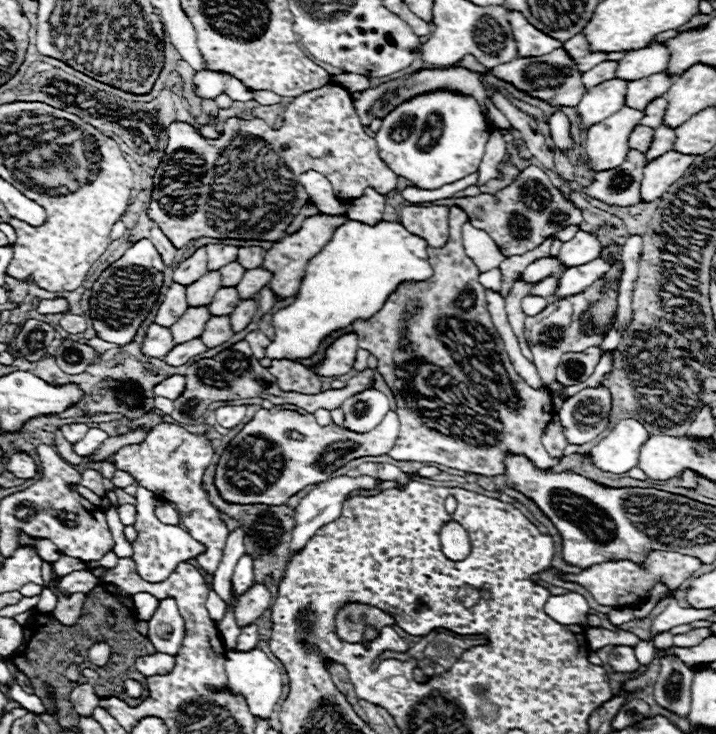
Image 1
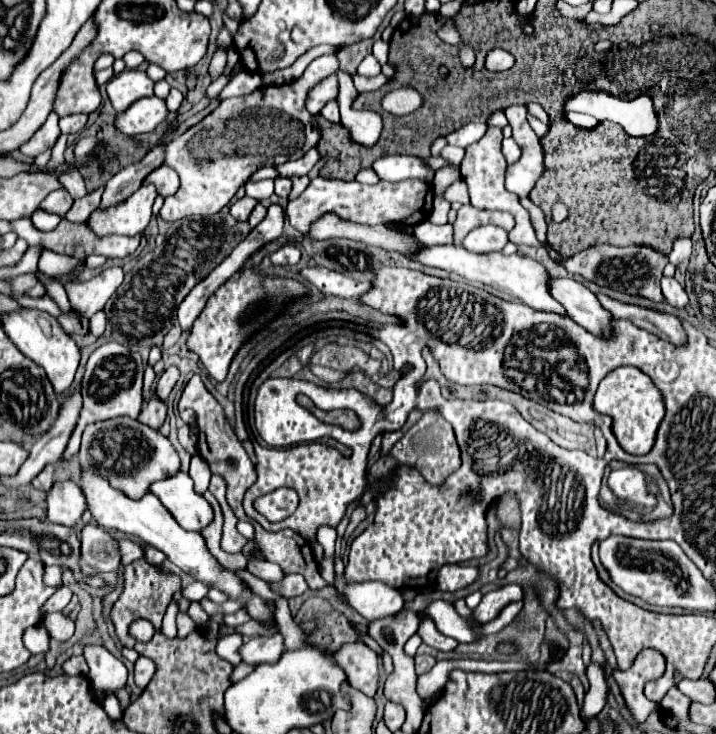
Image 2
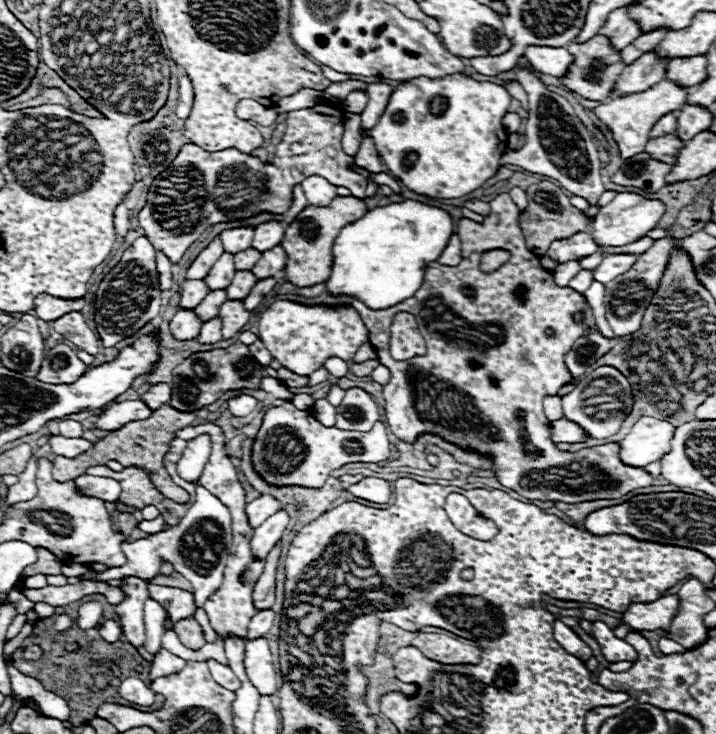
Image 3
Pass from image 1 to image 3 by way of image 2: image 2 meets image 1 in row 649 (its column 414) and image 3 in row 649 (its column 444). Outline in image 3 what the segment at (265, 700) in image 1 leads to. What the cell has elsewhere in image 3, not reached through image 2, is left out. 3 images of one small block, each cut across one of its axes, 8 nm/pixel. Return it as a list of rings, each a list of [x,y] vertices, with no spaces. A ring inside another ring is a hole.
[[[266,638],[246,642],[244,666],[250,682],[258,688],[262,696],[272,696],[278,692],[277,672],[274,672],[272,666],[272,652]]]

